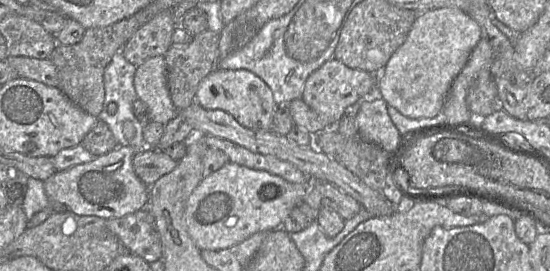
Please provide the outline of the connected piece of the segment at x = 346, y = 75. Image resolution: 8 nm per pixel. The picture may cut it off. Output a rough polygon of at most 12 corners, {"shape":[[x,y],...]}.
{"shape":[[334,57],[301,99],[325,129],[377,87],[374,73]]}

